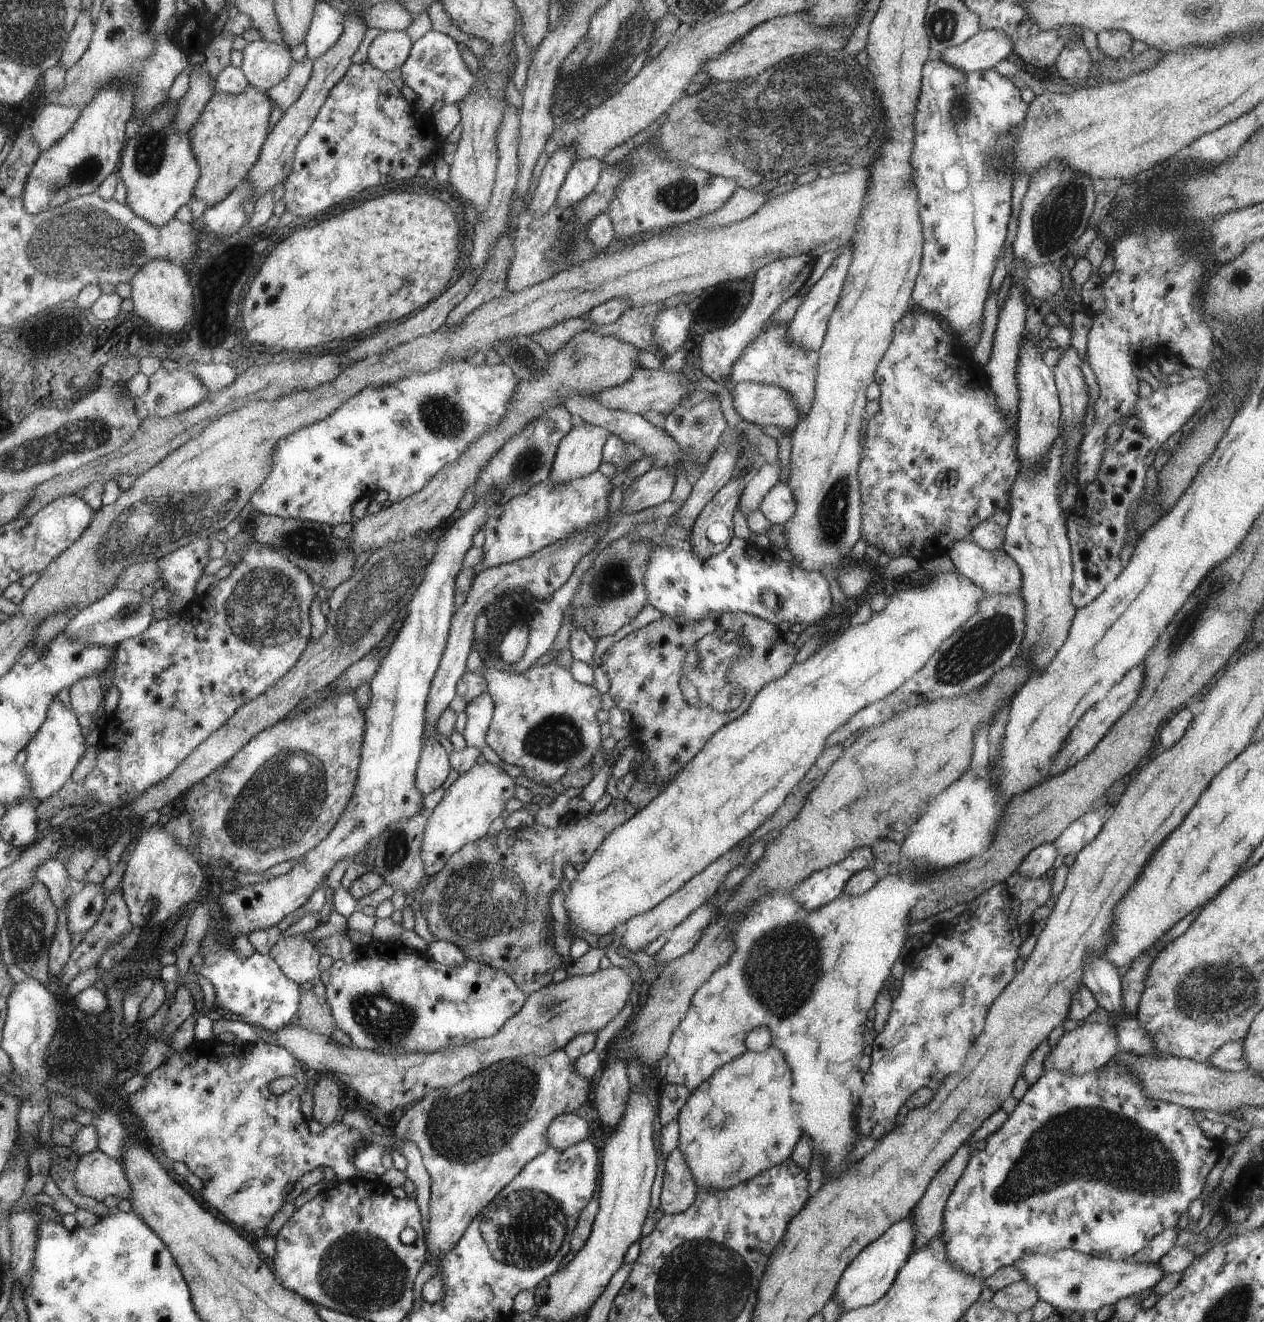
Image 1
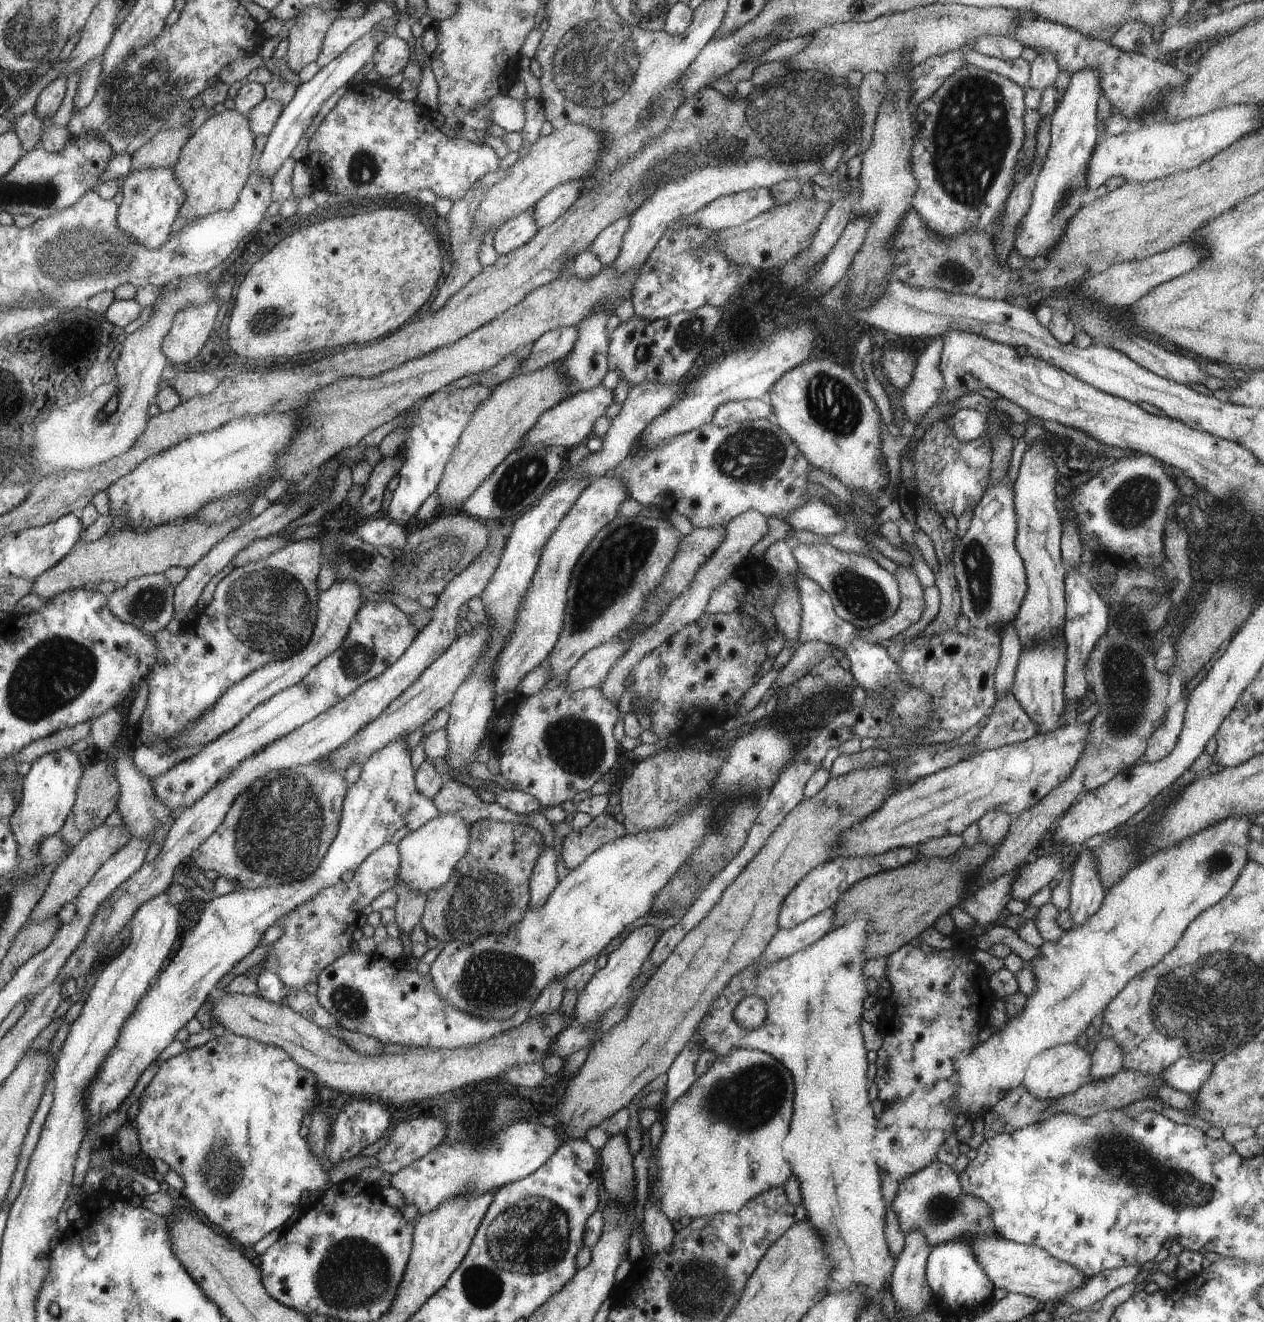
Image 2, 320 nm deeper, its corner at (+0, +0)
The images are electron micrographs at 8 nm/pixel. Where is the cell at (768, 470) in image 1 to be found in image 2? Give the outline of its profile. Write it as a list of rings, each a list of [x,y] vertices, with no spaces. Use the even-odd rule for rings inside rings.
[[[750,509],[740,516],[733,518],[725,530],[725,540],[717,548],[717,552],[709,558],[708,561],[695,574],[694,580],[690,583],[689,589],[682,593],[676,600],[670,603],[670,606],[663,612],[663,615],[650,625],[643,633],[638,633],[633,641],[629,644],[629,649],[612,665],[611,671],[607,674],[604,682],[598,687],[605,695],[605,699],[618,705],[622,692],[625,690],[625,684],[631,669],[636,666],[647,654],[650,654],[655,648],[658,648],[670,635],[682,630],[688,623],[698,620],[705,613],[713,590],[718,588],[726,579],[729,579],[737,566],[741,562],[745,562],[746,556],[750,552],[750,548],[759,540],[762,540],[768,532],[768,519],[757,510]]]

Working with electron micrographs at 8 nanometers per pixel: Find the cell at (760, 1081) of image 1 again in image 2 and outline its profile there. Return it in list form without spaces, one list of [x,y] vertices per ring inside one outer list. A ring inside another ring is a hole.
[[[735,1048],[724,1056],[720,1055],[712,1066],[697,1077],[696,1082],[689,1088],[689,1091],[681,1099],[675,1100],[668,1108],[664,1110],[661,1118],[663,1133],[658,1146],[655,1148],[655,1159],[657,1160],[657,1171],[655,1181],[651,1184],[651,1194],[659,1201],[659,1210],[663,1211],[665,1217],[670,1222],[678,1222],[682,1218],[695,1219],[698,1217],[712,1217],[718,1213],[739,1212],[750,1200],[758,1197],[770,1189],[783,1187],[793,1171],[790,1170],[788,1160],[784,1155],[784,1140],[789,1134],[792,1118],[792,1100],[794,1100],[794,1084],[792,1076],[788,1070],[784,1070],[773,1055],[766,1054],[765,1051],[758,1049]]]

